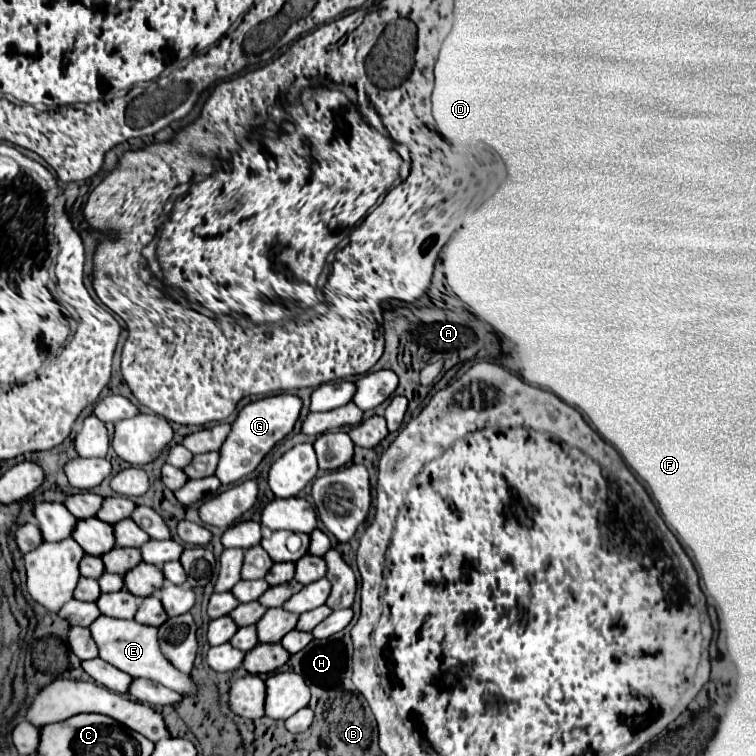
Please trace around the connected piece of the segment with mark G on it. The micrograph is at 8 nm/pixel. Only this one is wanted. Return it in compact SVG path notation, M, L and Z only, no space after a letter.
M278 394L278 396L266 396L260 400L254 400L238 412L234 422L230 424L230 432L224 444L220 446L220 460L214 472L214 476L222 482L222 486L228 486L248 476L260 464L264 454L270 452L270 448L278 444L294 428L298 414L300 414L300 406L302 402L298 396Z

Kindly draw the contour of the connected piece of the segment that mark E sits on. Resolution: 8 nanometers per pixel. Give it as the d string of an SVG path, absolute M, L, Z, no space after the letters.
M98 616L90 626L88 626L94 644L98 646L98 656L120 668L122 672L130 674L130 676L140 676L140 678L148 678L152 682L160 682L180 694L192 694L194 692L194 682L190 680L188 674L180 674L176 672L168 660L164 660L164 656L158 650L158 636L156 636L156 628L152 626L144 626L144 624L136 624L136 620L120 620L120 618L110 618L110 616Z

